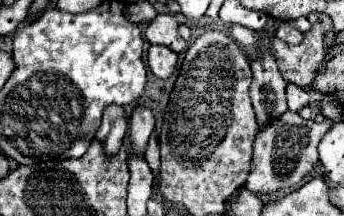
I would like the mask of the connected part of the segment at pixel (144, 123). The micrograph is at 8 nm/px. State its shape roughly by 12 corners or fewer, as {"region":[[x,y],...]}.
{"region":[[138,105],[130,117],[130,145],[144,151],[154,115]]}

